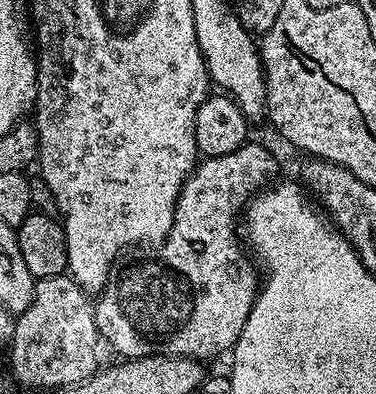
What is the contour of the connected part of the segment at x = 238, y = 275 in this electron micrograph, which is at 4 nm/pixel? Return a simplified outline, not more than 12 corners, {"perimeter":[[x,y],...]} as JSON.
{"perimeter":[[275,155],[204,157],[156,257],[94,301],[121,358],[208,363],[262,281],[236,216]]}

